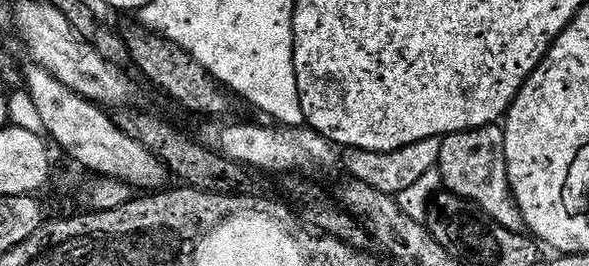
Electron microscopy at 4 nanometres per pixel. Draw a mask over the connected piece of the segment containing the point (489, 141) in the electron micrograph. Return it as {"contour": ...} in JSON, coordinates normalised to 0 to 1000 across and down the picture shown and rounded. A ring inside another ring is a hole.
{"contour":[[[849,462],[822,466],[761,496],[749,515],[742,639],[749,658],[747,703],[759,722],[793,744],[818,782],[840,835],[869,872],[886,868],[885,793],[868,748],[861,684],[861,624],[854,564],[856,477]]]}

